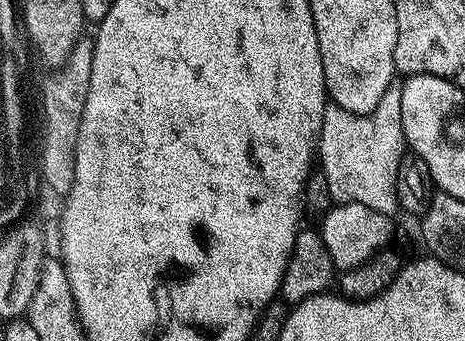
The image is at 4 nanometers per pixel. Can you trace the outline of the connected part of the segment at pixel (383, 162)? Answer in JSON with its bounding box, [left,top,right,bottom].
[316,84,408,214]

